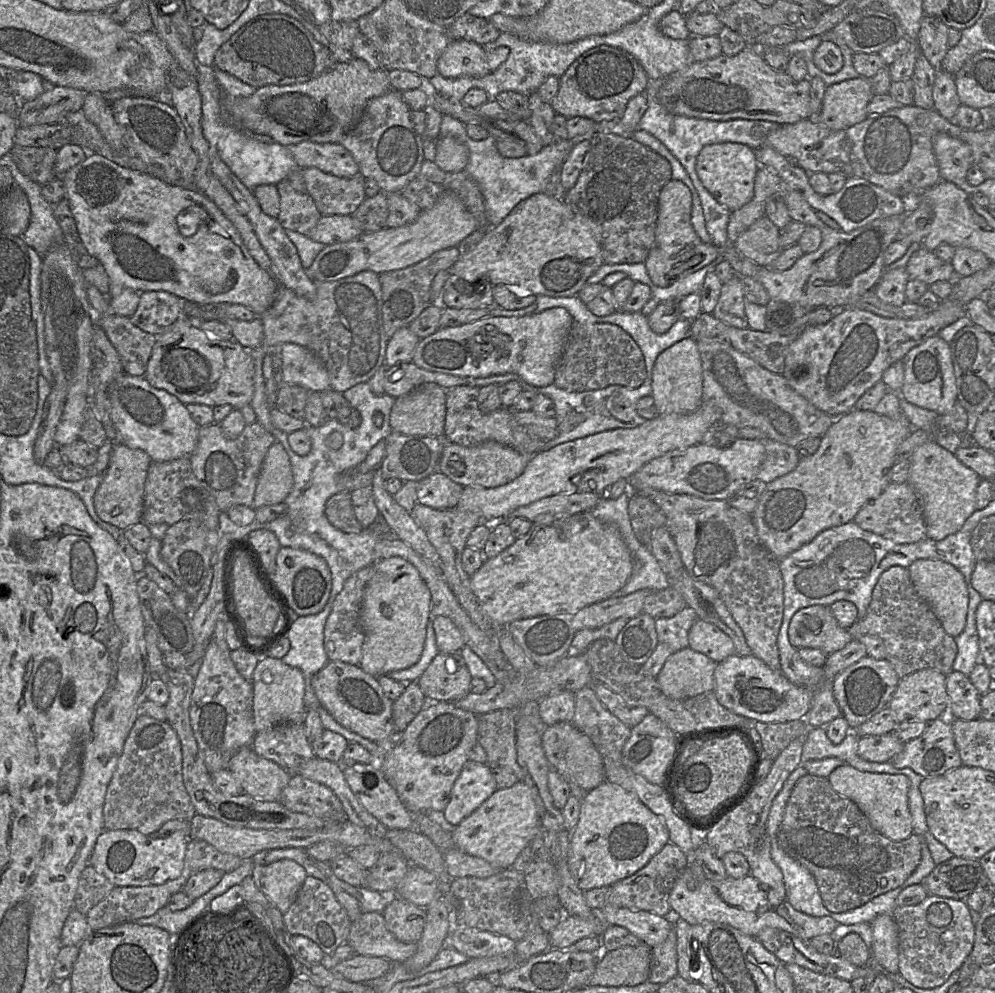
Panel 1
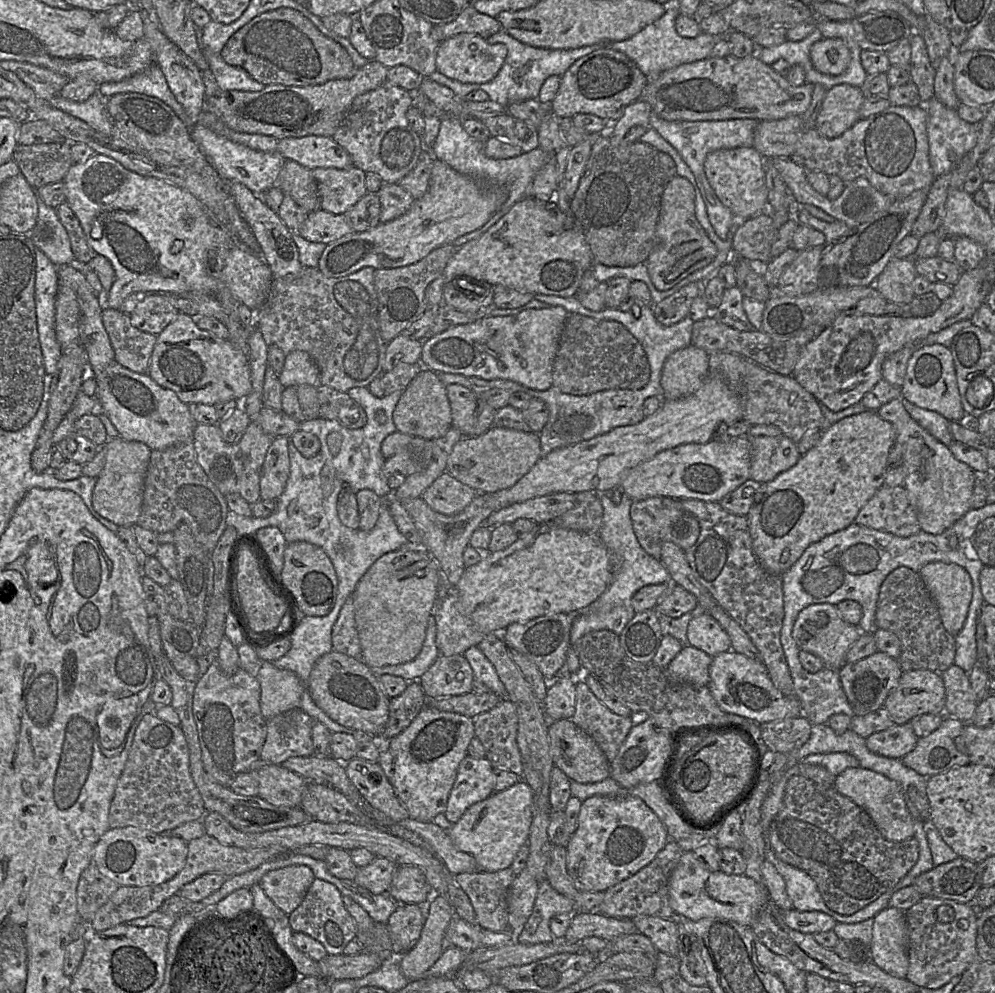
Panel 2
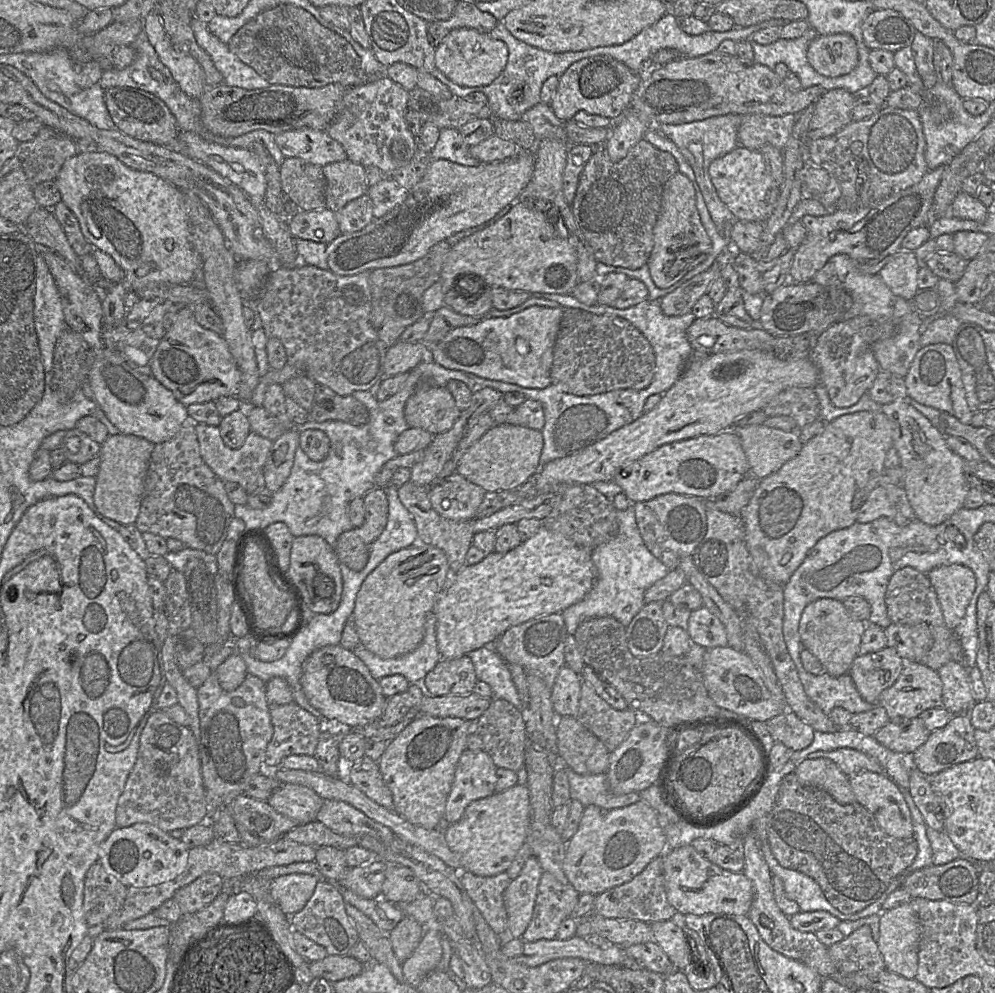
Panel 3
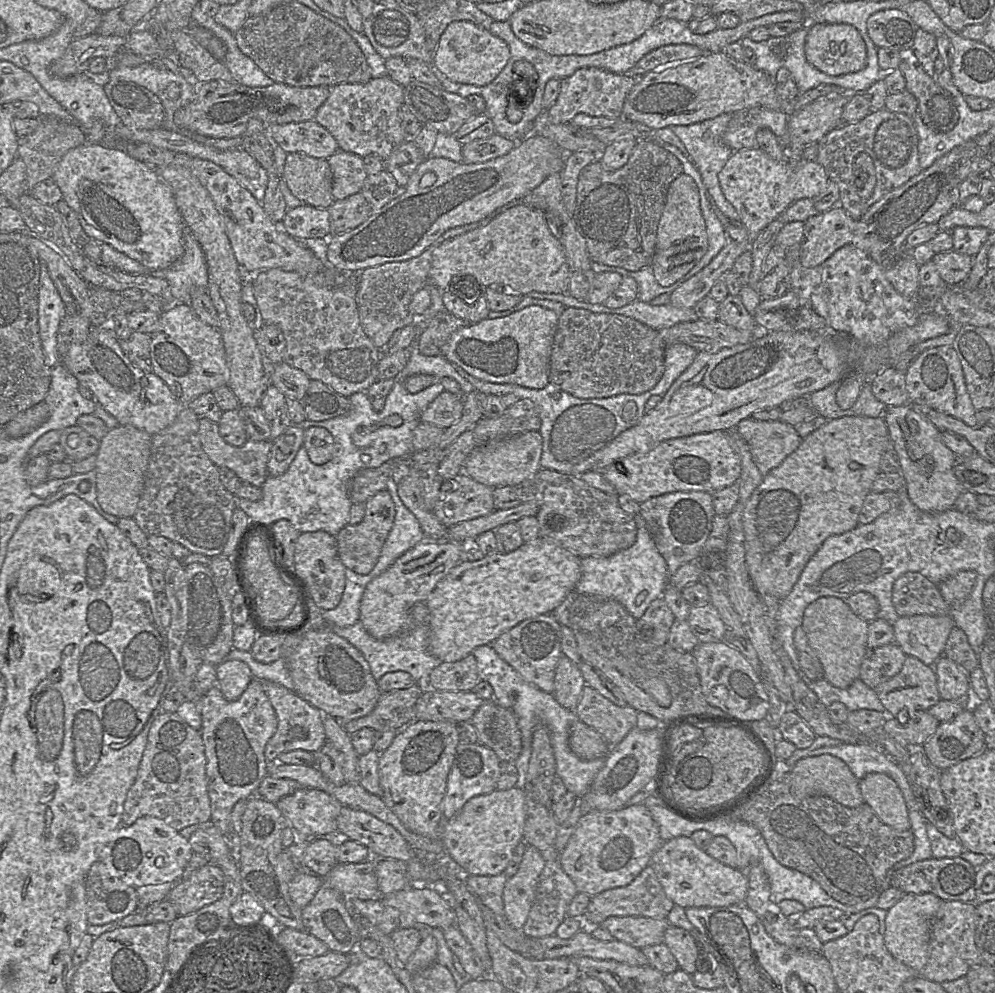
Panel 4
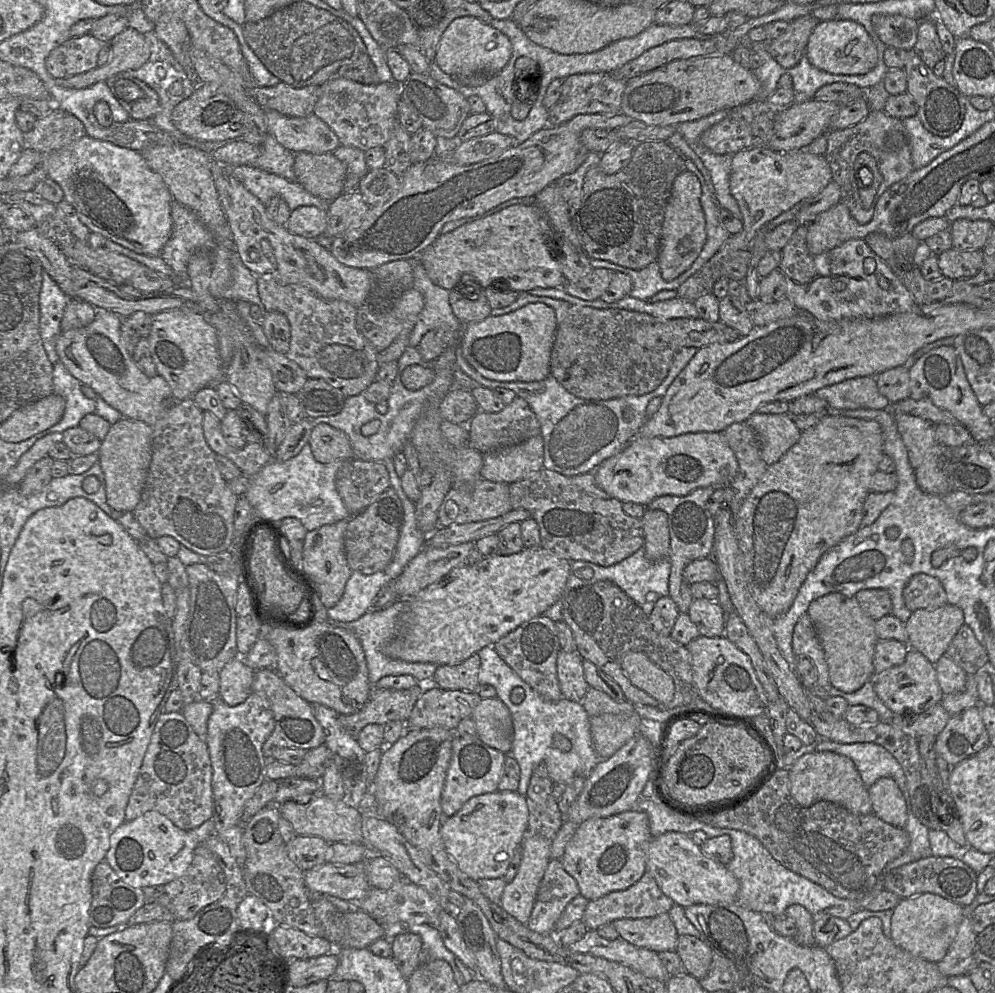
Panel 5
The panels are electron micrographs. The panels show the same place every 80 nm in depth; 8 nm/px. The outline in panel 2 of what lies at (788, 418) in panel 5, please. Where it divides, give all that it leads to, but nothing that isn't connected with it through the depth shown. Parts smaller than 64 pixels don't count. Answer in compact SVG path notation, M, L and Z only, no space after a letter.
M784 435L749 436L751 479L763 484L792 468L799 460L797 443Z

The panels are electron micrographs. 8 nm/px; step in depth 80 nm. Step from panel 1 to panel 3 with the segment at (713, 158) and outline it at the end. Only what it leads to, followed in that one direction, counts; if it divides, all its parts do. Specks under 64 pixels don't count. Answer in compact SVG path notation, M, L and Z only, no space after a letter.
M738 145L711 162L709 176L719 198L735 220L765 222L771 215L780 194L780 186L767 172L759 150Z

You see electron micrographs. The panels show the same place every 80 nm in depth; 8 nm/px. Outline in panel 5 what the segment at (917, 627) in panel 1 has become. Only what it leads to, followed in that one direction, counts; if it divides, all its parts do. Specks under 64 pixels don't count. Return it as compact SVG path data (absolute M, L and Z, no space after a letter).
M915 574L903 589L906 607L914 612L919 609L936 609L948 604L941 582L927 574Z

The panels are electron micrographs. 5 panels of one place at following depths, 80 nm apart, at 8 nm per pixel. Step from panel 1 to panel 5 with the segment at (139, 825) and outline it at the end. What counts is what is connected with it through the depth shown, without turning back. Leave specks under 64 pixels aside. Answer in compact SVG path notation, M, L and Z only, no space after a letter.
M181 712L162 713L156 722L125 809L125 821L148 811L161 813L185 831L199 827L214 814L209 751Z

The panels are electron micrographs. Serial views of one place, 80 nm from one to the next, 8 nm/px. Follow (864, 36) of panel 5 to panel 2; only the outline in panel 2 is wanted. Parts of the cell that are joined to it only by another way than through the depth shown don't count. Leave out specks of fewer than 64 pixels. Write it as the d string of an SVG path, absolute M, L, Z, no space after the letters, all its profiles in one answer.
M822 38L810 48L810 59L816 70L838 76L844 73L851 61L851 53L840 38Z

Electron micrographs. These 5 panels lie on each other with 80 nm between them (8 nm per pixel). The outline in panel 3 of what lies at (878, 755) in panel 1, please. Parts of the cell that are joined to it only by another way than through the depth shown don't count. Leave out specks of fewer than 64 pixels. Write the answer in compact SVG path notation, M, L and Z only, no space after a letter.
M915 717L902 724L889 722L874 734L874 738L892 751L912 755L927 741L930 734L923 720Z

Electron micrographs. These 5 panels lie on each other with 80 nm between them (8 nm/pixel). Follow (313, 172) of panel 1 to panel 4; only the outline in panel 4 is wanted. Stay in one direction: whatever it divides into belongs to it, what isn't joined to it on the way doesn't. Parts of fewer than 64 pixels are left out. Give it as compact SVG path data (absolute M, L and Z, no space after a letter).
M339 149L328 158L328 163L333 174L334 200L342 200L361 192L368 176L362 157Z

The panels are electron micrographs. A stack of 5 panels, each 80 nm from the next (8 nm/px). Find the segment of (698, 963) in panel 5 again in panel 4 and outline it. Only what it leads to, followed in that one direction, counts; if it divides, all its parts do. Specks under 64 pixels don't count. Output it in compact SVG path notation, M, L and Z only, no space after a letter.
M670 925L664 933L663 943L677 960L679 969L690 975L696 971L698 948L690 932Z

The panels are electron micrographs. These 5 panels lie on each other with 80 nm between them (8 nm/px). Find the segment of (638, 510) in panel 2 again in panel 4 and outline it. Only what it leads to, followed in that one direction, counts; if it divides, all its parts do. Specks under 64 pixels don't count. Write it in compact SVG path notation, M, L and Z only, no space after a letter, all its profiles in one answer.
M672 492L648 499L639 505L639 516L645 521L655 546L668 568L668 579L682 565L696 561L709 537L715 516L709 492Z

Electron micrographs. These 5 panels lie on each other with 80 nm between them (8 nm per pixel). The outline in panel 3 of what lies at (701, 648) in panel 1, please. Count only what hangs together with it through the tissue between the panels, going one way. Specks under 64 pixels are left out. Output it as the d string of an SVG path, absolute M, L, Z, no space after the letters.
M704 606L691 611L687 632L693 644L706 649L728 646L724 624Z

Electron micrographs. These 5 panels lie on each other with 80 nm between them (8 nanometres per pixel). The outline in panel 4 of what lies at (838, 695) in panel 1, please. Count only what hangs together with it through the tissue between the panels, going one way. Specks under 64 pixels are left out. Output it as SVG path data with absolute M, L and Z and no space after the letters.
M895 642L869 650L862 661L859 679L868 687L876 689L901 671L906 657Z

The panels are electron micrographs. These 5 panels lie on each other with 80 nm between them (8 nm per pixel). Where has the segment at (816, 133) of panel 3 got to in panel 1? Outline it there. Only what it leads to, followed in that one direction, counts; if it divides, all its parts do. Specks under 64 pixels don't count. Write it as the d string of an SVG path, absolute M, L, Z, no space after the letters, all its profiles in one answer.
M857 77L827 86L817 120L828 129L837 131L849 128L867 118L867 106L874 93L870 79Z

